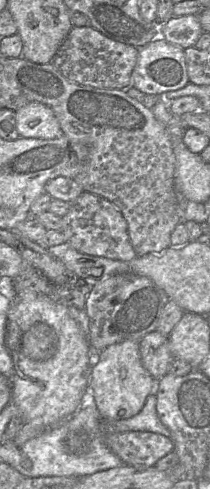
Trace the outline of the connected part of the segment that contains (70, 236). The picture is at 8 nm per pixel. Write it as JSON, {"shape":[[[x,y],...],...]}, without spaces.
{"shape":[[[83,192],[70,202],[68,213],[61,218],[63,219],[62,232],[66,235],[72,249],[84,254],[120,261],[131,261],[137,257],[130,242],[126,220],[121,211],[107,199]]]}

